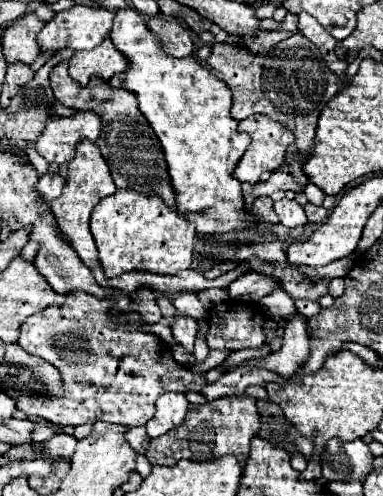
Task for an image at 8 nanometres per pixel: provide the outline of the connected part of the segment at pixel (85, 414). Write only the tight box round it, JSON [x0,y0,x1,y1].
[17,291,205,425]

